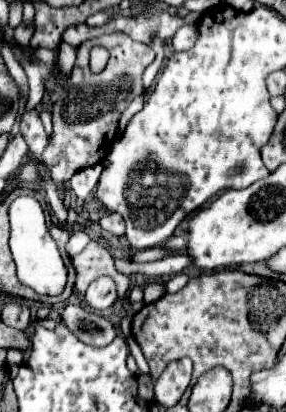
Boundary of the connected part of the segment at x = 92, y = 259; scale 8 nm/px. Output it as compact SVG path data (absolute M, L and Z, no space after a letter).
M92 240L83 253L73 257L73 267L77 269L77 293L83 295L89 287L89 283L99 277L99 275L109 275L113 277L113 281L117 283L117 293L119 297L123 297L129 287L131 287L131 279L127 275L121 275L115 265L113 265L113 257L106 249L103 249L97 241Z

